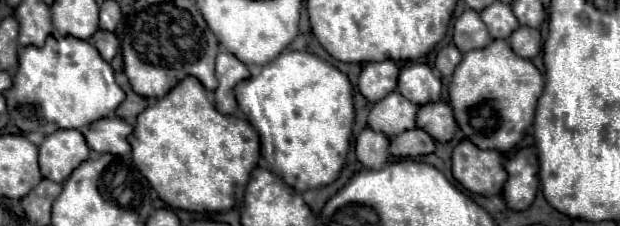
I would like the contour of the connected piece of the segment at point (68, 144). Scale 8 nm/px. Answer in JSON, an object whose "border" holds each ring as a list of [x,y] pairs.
{"border":[[[58,129],[40,145],[40,171],[46,179],[62,183],[72,169],[90,157],[84,135],[78,129]]]}

